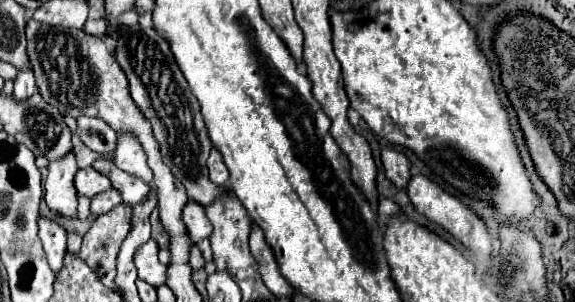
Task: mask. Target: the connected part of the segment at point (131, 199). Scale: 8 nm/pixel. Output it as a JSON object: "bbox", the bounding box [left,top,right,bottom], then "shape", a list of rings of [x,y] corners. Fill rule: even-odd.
{"bbox":[93,160,151,206],"shape":[[[97,160],[93,166],[97,166],[103,174],[109,174],[113,178],[113,188],[117,188],[121,192],[121,198],[123,198],[123,202],[127,206],[141,204],[151,192],[151,188],[143,180],[139,180],[139,178],[135,178],[131,174],[125,174],[123,170],[119,170],[109,160]]]}

